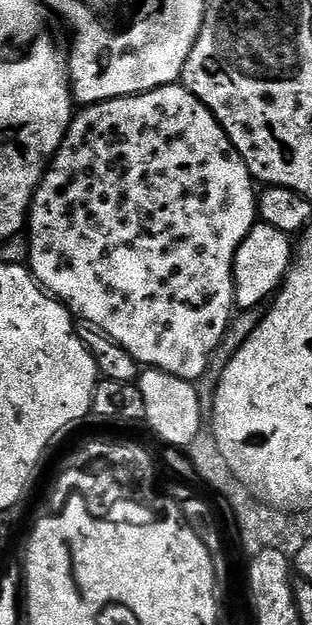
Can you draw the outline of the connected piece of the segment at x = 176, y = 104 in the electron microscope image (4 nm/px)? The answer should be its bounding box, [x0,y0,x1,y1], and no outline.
[28,83,257,382]

